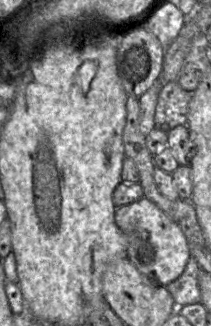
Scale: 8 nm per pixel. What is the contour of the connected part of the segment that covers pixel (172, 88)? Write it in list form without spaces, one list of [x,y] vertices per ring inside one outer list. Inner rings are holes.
[[[171,81],[163,84],[157,99],[154,115],[154,128],[168,133],[179,125],[187,124],[188,105],[191,99],[191,93],[185,91],[177,81]]]

